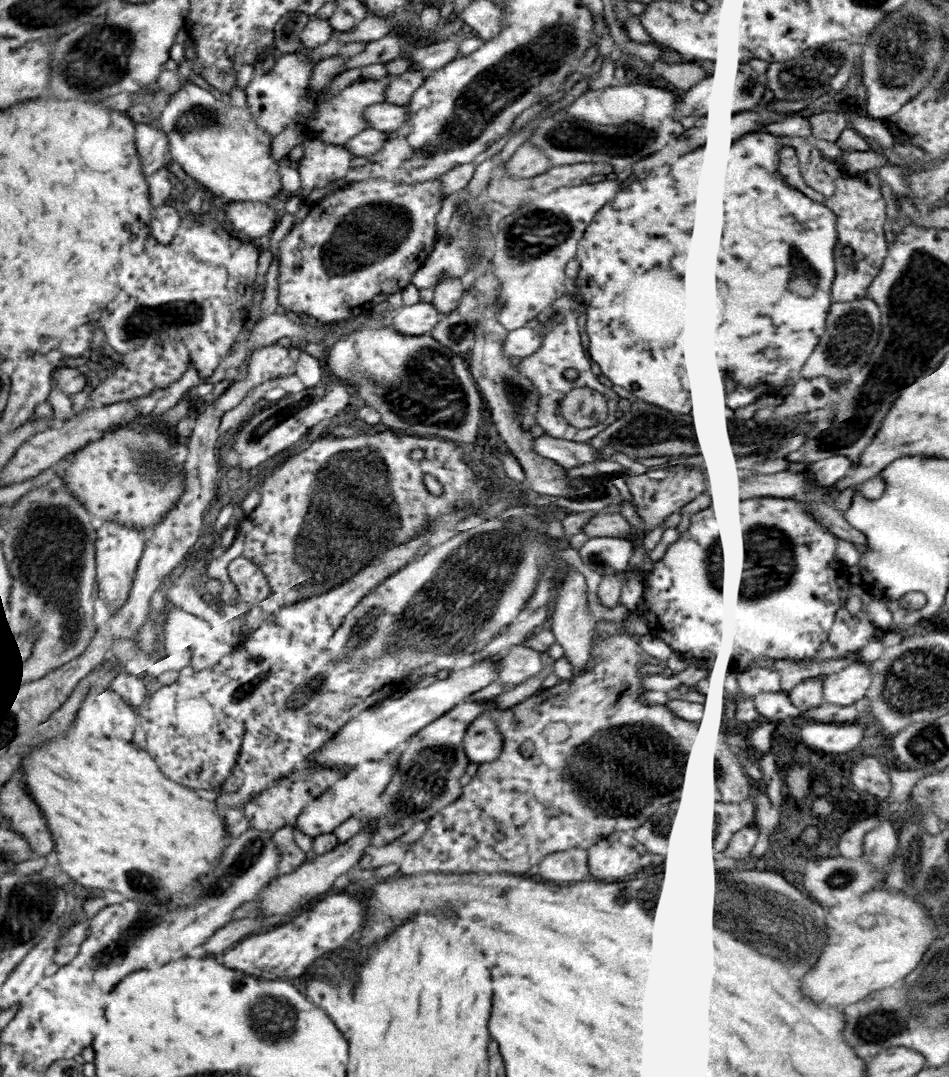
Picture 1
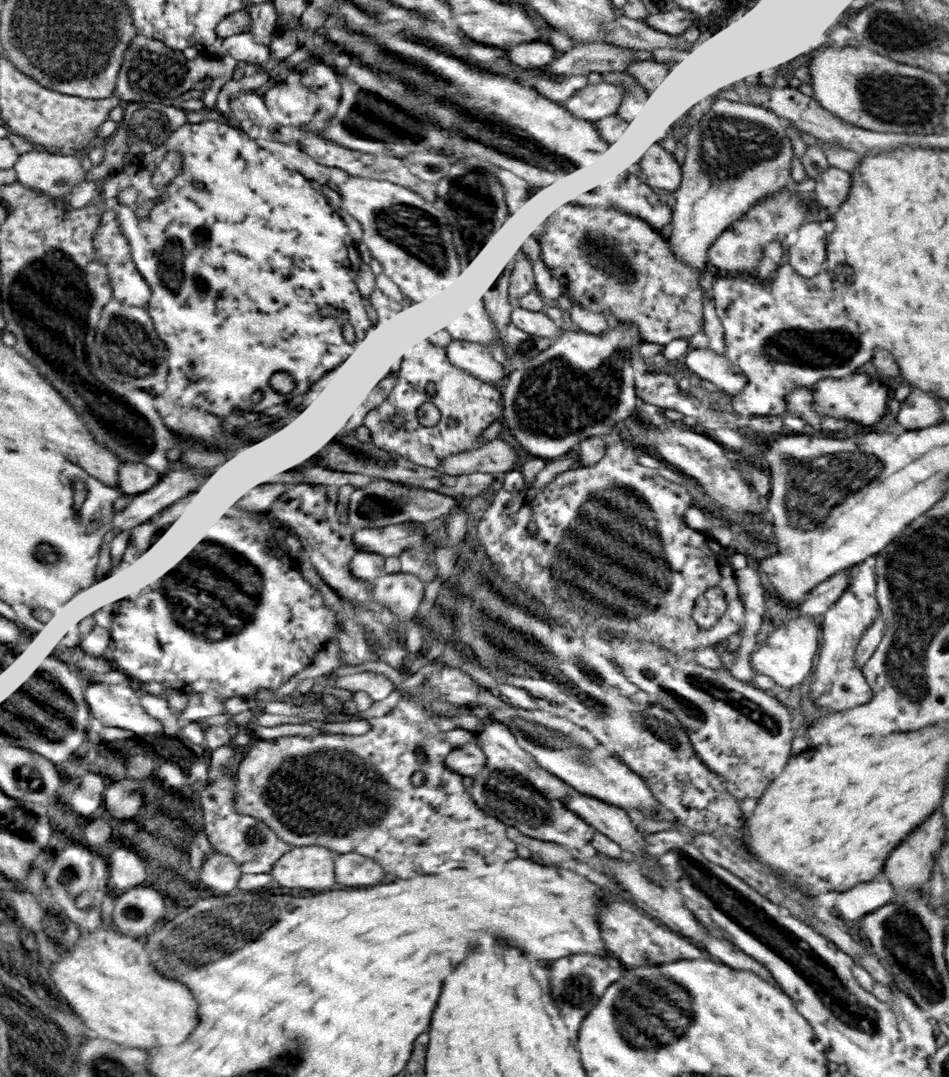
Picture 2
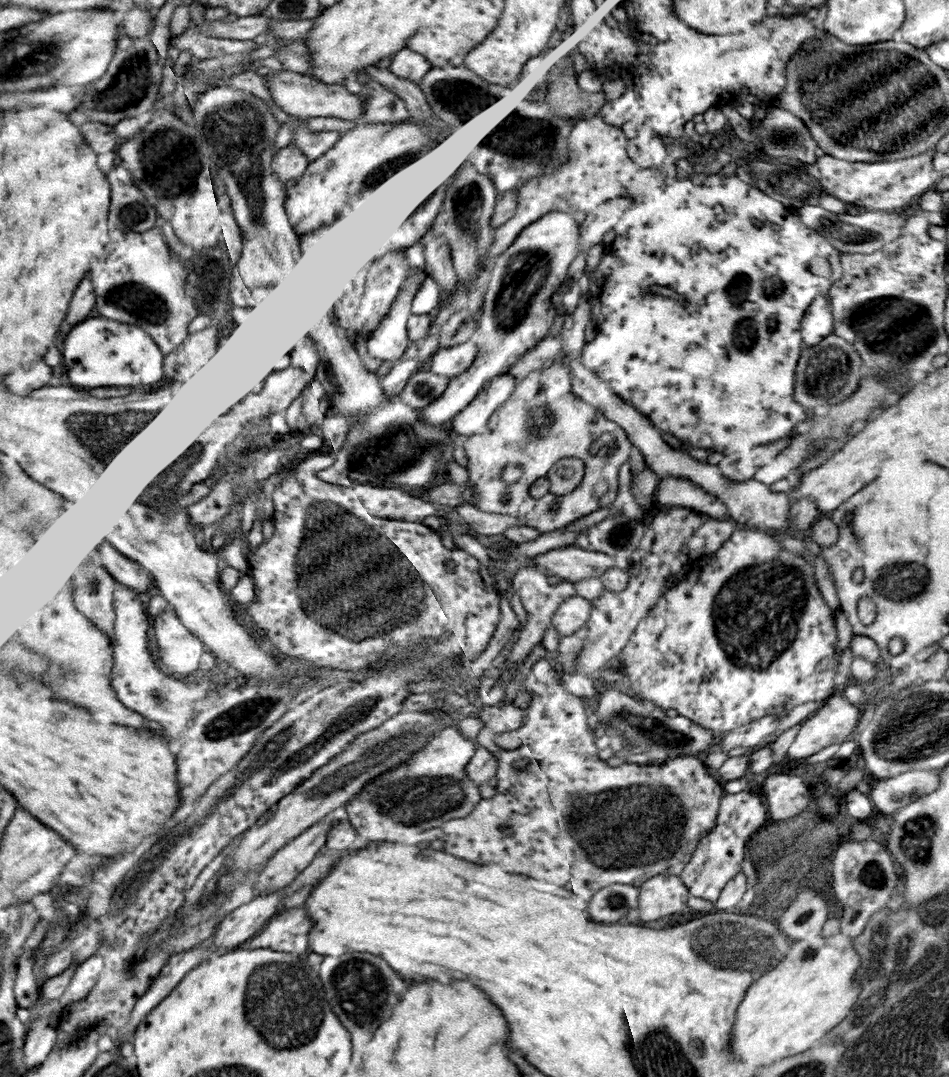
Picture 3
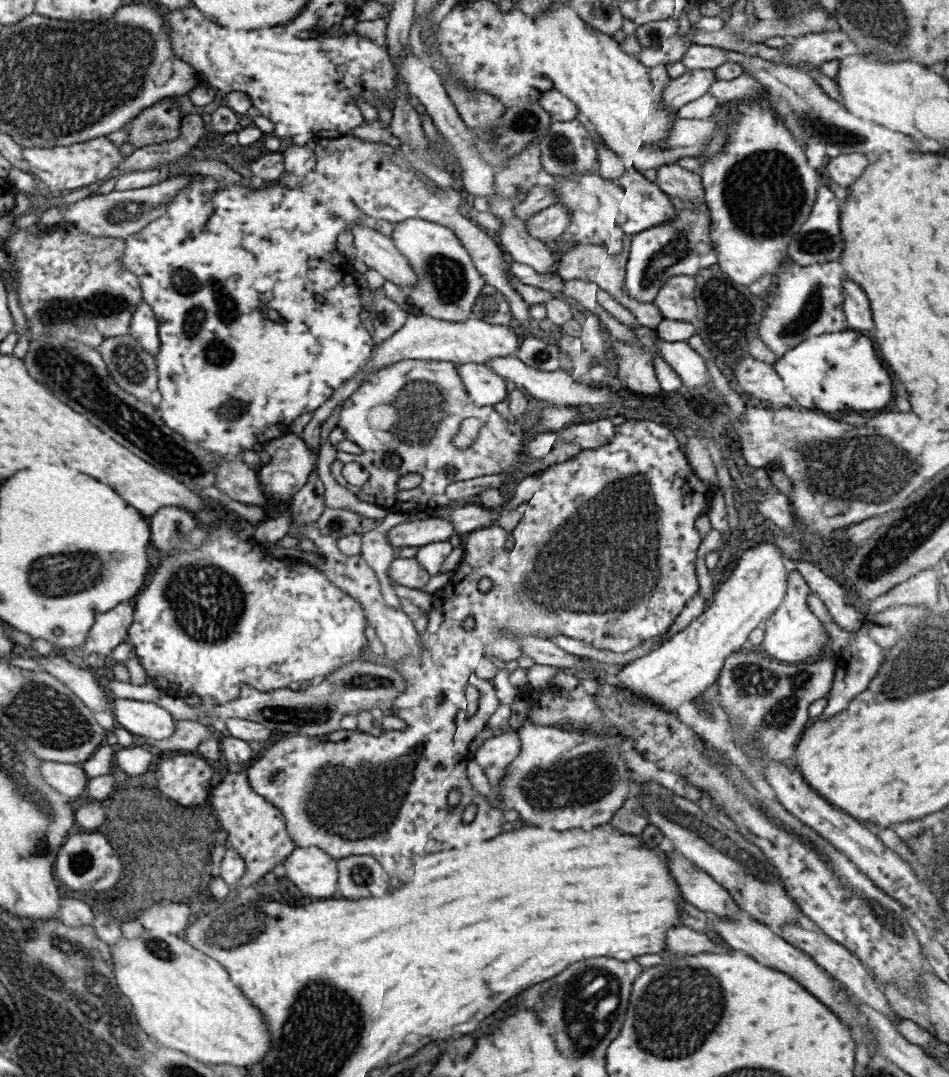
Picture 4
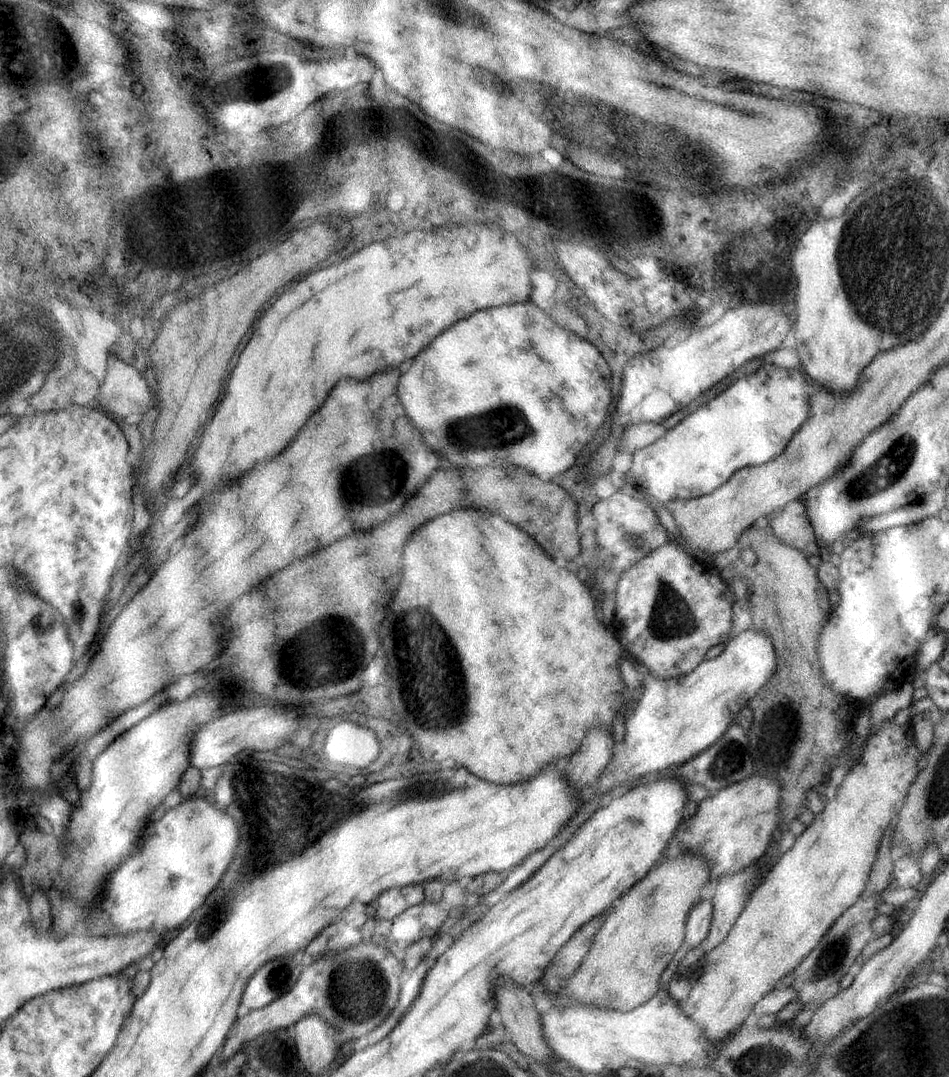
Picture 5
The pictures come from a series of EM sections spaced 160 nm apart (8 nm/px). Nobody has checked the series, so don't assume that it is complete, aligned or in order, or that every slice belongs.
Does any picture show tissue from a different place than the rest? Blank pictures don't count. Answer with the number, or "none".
5

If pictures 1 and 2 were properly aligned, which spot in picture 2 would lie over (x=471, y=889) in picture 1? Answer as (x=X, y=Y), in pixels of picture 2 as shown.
(x=447, y=884)

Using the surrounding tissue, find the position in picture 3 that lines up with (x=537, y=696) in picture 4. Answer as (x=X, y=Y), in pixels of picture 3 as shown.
(x=425, y=718)

